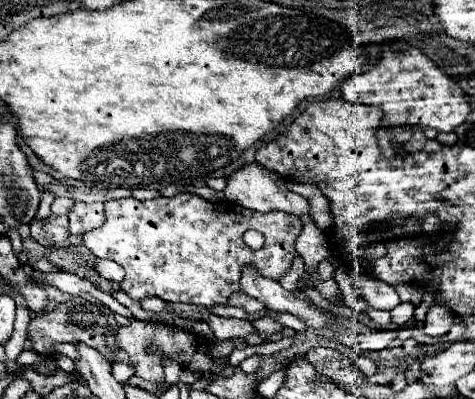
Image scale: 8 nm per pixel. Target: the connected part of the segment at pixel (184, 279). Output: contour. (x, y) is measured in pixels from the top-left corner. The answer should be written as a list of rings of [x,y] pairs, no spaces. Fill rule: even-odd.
[[[177,194],[173,198],[159,196],[155,200],[111,200],[105,204],[105,224],[83,236],[85,246],[97,258],[115,260],[125,268],[125,280],[121,288],[133,298],[141,300],[145,296],[159,296],[169,302],[185,302],[197,306],[217,306],[225,304],[233,292],[239,292],[239,272],[243,264],[253,264],[263,276],[279,280],[297,256],[295,238],[301,232],[301,224],[295,216],[287,212],[267,212],[255,214],[247,208],[225,208],[225,202],[207,202],[197,194]],[[247,230],[257,230],[265,236],[265,244],[259,250],[251,250],[243,242]]]

